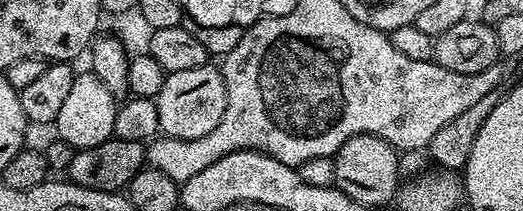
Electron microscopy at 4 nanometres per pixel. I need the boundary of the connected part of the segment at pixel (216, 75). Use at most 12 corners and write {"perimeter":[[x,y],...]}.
{"perimeter":[[220,67],[168,73],[155,99],[161,132],[194,140],[227,106]]}

